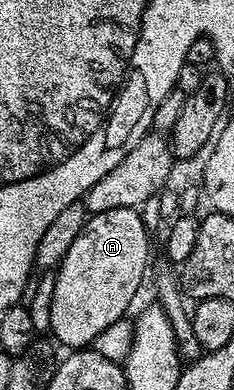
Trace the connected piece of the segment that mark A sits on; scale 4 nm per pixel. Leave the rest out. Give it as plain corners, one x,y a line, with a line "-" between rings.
133,208
105,210
88,215
85,226
69,254
60,262
55,276
55,289
51,292
51,332
67,347
67,350
83,350
91,346
97,336
113,322
128,315
127,307
135,300
143,275
147,272
147,232
148,225
143,223
140,213

